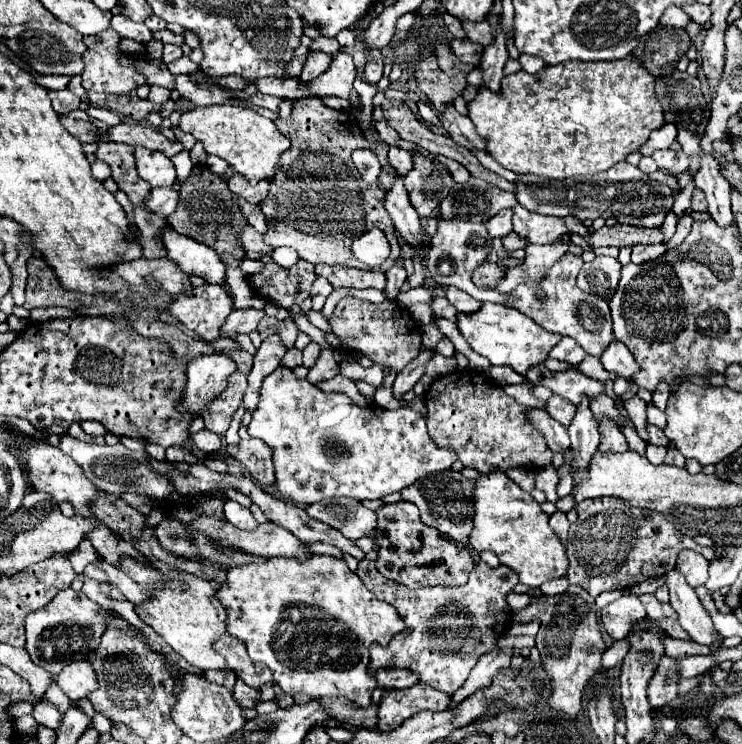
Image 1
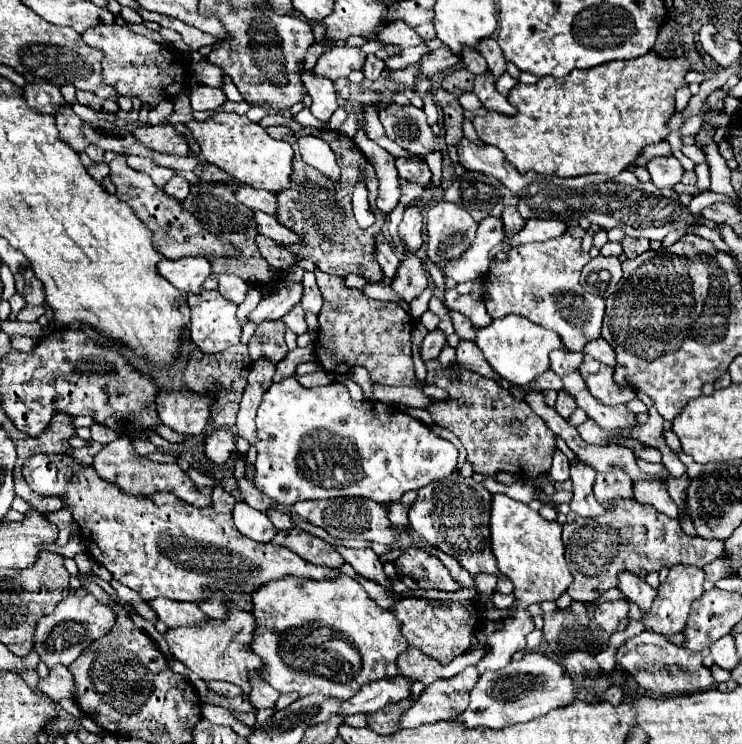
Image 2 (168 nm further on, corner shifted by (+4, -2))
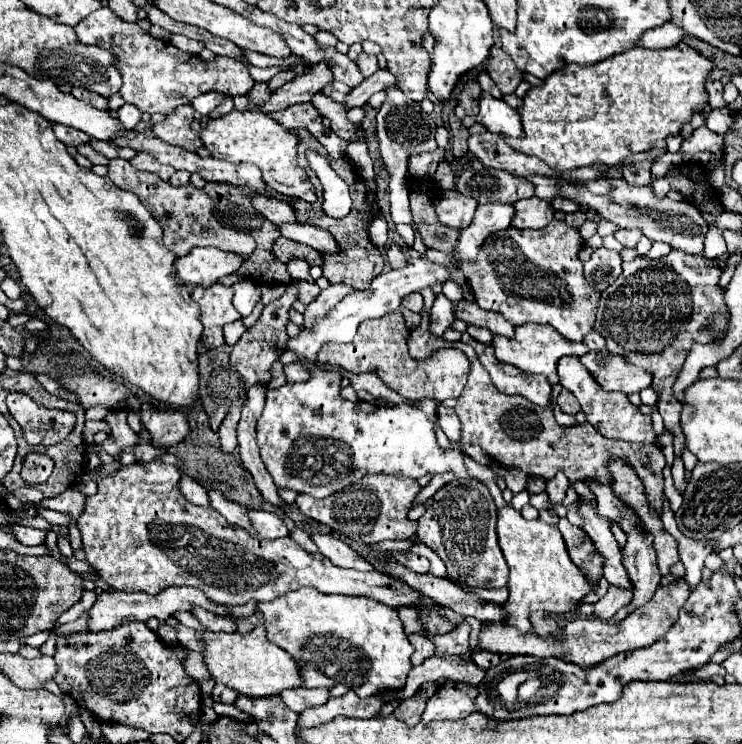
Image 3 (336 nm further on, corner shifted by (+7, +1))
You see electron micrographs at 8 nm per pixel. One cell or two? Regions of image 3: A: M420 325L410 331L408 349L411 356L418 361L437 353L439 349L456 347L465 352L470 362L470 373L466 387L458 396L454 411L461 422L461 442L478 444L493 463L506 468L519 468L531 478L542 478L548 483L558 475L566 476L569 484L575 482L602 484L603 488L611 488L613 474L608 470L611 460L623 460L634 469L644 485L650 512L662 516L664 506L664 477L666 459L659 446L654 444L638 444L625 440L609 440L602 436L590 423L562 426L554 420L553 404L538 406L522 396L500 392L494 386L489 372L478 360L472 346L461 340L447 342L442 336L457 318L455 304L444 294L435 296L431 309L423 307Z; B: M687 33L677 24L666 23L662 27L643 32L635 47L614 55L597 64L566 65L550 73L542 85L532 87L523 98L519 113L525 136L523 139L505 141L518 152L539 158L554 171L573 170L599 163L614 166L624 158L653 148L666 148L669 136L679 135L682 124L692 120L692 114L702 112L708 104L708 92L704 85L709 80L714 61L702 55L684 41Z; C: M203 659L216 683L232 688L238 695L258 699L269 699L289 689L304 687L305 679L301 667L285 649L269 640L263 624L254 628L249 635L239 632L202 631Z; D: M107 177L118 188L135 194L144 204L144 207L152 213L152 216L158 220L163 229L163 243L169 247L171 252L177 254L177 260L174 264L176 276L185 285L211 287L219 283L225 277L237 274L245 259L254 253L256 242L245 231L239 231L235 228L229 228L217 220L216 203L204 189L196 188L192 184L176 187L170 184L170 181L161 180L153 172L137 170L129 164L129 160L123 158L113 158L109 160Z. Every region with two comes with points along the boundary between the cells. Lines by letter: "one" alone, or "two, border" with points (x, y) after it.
A: two, border (430, 309), (429, 329), (441, 336)
B: two, border (683, 42), (674, 47), (661, 49), (635, 47)
C: one
D: two, border (177, 257), (184, 255), (197, 246), (213, 246), (236, 251), (244, 259)

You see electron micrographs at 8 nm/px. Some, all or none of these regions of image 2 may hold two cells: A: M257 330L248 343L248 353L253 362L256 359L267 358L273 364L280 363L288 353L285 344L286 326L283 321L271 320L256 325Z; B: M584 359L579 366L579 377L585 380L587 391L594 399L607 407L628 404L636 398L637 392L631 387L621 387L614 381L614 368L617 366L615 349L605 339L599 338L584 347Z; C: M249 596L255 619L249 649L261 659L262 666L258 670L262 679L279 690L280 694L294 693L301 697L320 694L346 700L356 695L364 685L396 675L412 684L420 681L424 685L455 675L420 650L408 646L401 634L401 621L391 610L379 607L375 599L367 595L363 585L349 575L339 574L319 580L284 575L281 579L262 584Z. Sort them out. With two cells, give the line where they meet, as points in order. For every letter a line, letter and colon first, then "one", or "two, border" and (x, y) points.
A: one
B: two, border (584, 354), (589, 354), (598, 361), (613, 368)
C: two, border (408, 648), (395, 659), (397, 674)

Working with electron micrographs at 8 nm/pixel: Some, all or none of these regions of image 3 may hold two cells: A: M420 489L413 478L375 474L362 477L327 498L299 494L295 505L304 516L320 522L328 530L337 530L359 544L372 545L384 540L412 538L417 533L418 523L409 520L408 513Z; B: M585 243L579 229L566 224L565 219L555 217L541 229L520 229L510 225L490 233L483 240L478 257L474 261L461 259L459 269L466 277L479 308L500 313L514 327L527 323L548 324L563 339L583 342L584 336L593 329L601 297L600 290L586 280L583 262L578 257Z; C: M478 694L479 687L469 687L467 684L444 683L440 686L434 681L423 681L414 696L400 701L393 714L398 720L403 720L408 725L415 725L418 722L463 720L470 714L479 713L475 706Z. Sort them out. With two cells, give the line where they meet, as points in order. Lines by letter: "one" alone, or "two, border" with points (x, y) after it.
A: one
B: one
C: two, border (441, 686), (425, 704), (420, 716), (421, 721)

